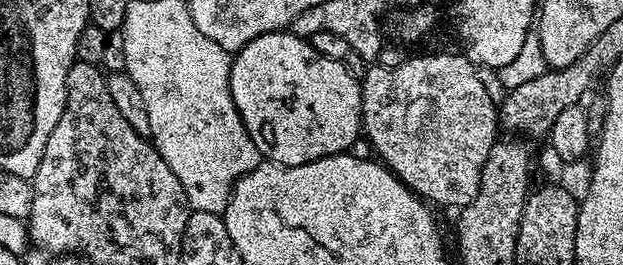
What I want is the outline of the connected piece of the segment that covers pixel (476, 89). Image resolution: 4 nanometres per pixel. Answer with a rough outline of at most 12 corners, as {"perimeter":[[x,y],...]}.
{"perimeter":[[464,53],[373,64],[372,153],[434,207],[475,200],[498,103]]}

